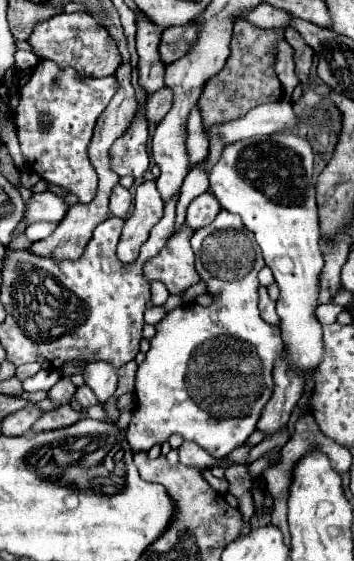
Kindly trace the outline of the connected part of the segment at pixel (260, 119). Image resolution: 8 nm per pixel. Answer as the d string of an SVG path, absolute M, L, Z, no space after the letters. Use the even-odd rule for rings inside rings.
M275 101L275 103L265 103L251 109L241 119L211 127L207 137L221 135L223 141L229 145L255 135L273 135L273 133L291 129L295 125L297 125L297 115L293 113L293 102Z

